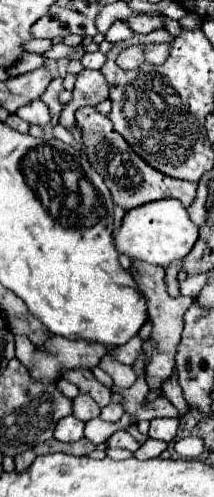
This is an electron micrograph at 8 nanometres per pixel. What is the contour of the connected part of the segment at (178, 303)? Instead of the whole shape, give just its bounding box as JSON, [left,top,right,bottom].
[132,262,194,388]

